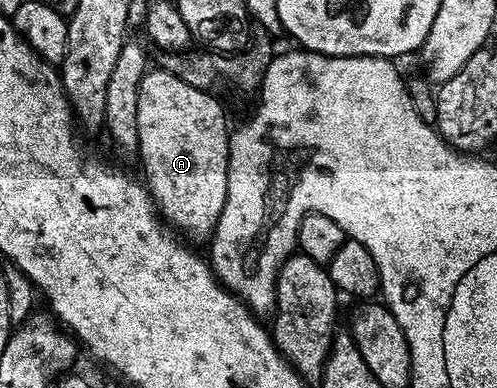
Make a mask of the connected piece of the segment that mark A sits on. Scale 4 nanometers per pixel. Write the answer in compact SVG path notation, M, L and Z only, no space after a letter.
M159 68L151 69L140 80L136 124L138 158L142 162L143 172L146 173L144 182L154 198L159 215L187 239L205 239L213 231L214 225L220 220L228 188L228 152L232 130L231 127L226 127L226 114L212 95L214 94L186 84L180 76L170 75L168 71Z

